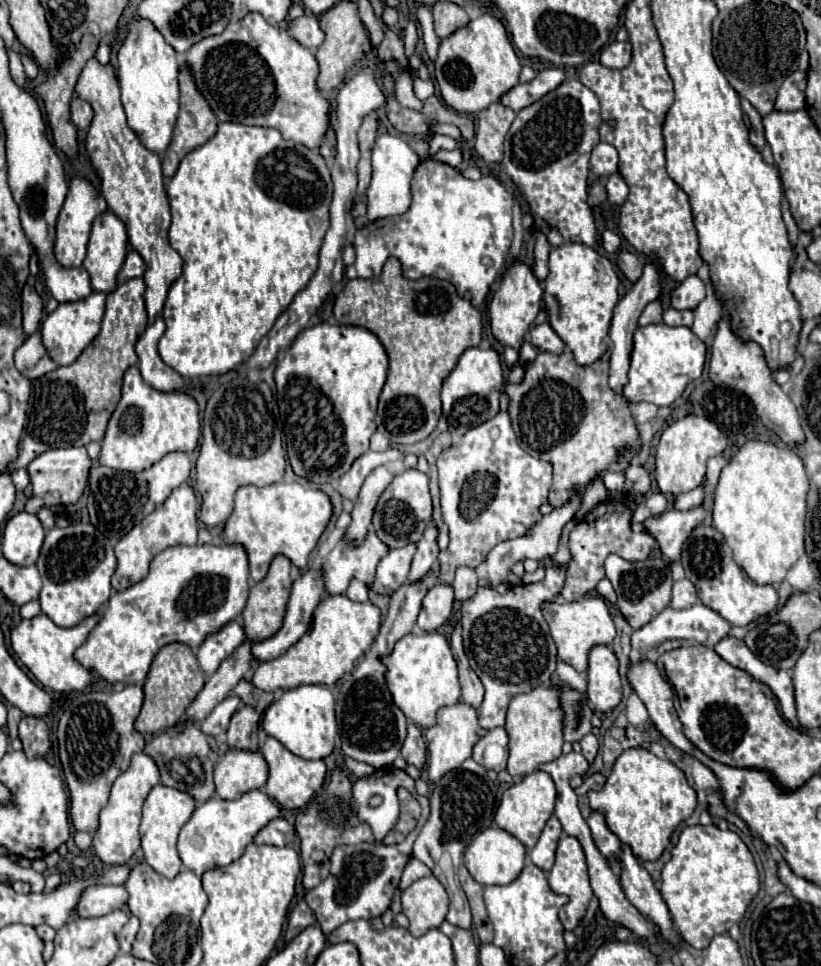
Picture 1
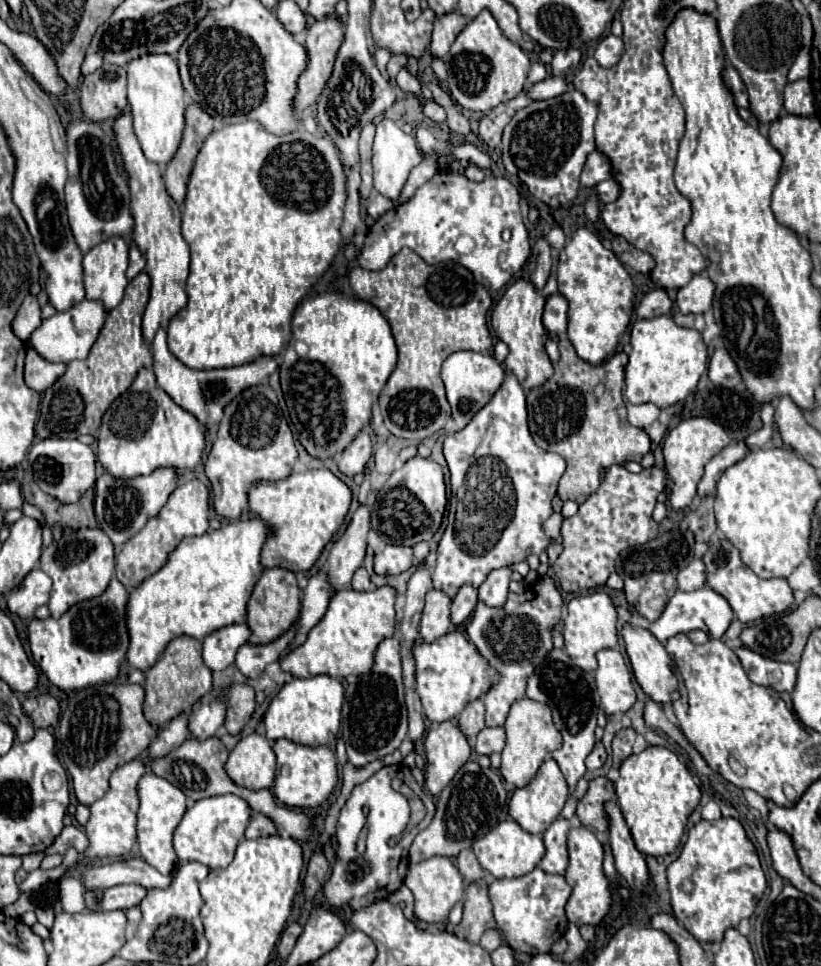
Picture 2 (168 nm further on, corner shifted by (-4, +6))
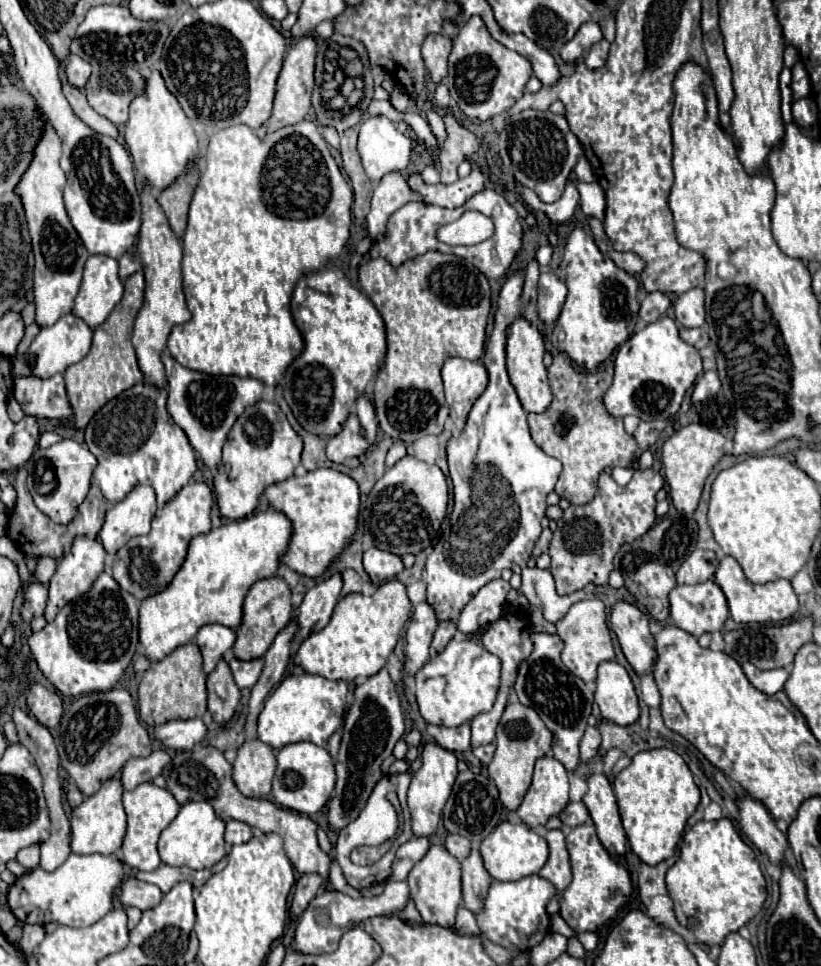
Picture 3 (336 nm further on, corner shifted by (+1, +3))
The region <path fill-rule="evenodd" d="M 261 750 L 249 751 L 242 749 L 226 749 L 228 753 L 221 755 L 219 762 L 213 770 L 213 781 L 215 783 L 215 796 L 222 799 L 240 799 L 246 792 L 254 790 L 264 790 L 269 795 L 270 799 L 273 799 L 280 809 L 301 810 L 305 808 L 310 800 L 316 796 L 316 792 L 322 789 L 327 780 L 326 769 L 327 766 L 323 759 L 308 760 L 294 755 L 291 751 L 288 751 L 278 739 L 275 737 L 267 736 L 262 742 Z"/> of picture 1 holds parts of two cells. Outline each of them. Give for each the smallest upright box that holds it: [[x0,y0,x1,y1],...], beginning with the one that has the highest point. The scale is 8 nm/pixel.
[[261,736,327,810],[213,749,269,799]]

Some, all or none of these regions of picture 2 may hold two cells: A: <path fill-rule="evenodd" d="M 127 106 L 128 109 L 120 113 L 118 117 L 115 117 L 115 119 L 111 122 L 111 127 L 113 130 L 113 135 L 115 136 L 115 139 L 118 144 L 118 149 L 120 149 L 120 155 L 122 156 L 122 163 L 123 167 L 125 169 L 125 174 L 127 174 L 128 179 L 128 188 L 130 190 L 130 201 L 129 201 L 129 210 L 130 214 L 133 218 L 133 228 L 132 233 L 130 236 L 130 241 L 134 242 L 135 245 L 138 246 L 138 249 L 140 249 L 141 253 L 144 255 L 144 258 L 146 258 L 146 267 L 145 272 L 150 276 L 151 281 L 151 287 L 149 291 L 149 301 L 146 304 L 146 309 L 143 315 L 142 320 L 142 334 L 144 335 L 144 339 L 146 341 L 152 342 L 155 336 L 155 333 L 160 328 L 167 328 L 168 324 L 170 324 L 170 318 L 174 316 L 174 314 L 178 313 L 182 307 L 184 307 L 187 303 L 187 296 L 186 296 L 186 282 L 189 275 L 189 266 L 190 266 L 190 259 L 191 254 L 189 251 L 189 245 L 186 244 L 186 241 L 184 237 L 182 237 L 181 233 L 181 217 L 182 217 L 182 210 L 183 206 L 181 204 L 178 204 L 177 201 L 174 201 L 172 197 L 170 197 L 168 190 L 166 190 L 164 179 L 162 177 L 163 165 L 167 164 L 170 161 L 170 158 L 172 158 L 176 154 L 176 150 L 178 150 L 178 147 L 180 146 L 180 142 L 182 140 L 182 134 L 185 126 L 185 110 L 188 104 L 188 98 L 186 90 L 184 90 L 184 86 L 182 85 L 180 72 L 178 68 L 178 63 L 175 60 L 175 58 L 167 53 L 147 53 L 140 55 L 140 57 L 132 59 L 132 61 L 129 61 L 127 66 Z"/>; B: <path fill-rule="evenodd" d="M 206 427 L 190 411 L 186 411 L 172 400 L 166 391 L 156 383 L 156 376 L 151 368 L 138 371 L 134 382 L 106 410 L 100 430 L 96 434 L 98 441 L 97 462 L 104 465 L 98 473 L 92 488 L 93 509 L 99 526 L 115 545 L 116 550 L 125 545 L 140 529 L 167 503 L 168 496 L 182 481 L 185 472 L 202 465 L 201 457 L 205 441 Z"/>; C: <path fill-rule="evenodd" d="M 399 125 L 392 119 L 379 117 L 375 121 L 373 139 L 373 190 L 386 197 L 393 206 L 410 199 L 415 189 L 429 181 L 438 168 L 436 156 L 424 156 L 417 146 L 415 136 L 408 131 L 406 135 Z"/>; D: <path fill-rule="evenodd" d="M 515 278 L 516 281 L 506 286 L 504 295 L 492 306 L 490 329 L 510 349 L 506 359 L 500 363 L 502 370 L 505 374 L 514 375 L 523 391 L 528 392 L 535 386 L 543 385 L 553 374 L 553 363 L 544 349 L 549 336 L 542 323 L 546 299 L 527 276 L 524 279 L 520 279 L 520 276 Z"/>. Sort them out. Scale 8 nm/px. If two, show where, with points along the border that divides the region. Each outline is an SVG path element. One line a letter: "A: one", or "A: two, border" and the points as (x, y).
A: two, border (128, 109), (132, 116), (133, 130), (141, 151), (149, 160), (162, 165)
B: two, border (102, 471), (113, 476), (129, 478), (147, 474), (161, 466), (171, 466), (182, 477)
C: two, border (423, 155), (409, 173), (408, 180), (401, 191), (400, 203)
D: one

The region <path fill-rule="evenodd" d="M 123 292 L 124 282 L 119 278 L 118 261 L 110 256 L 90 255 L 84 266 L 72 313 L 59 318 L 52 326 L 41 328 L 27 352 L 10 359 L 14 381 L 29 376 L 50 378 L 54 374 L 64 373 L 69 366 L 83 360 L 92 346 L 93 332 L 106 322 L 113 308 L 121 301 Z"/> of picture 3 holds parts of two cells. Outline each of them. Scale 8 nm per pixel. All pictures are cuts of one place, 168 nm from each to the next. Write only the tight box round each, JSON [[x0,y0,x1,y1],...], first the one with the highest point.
[[72,255,124,331],[10,313,94,381]]

